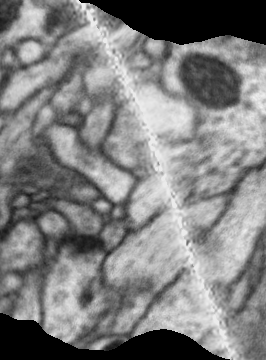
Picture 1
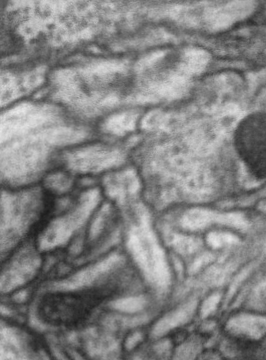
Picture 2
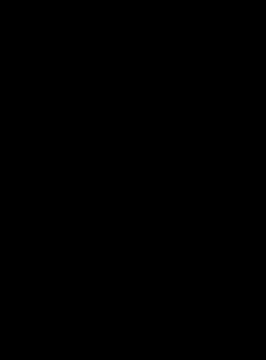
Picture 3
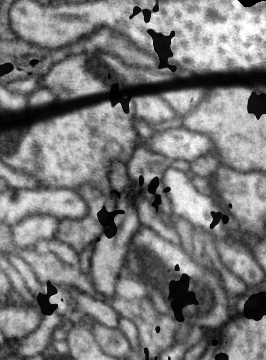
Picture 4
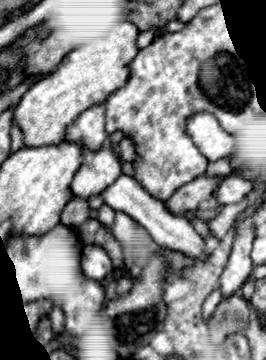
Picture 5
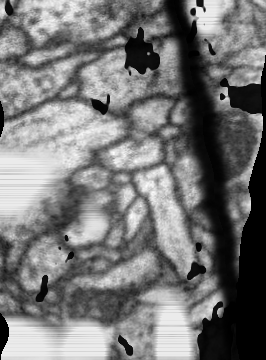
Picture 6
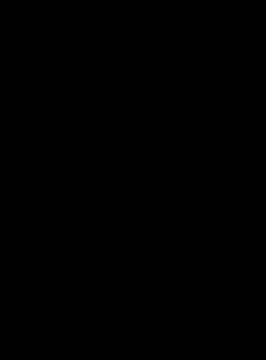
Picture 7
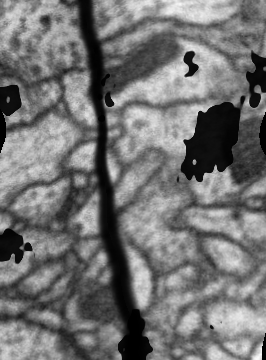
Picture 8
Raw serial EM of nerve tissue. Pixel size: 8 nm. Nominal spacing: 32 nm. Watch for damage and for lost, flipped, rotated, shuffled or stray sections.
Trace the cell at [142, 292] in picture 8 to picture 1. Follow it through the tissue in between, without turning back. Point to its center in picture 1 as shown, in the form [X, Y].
[115, 183]

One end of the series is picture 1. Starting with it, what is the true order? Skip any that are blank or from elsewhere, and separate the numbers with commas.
1, 5, 6, 2, 4, 8

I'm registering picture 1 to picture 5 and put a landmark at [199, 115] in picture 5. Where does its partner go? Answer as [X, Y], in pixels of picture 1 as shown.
[190, 117]

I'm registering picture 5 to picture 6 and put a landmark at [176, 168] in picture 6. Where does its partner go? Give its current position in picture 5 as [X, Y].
[134, 171]

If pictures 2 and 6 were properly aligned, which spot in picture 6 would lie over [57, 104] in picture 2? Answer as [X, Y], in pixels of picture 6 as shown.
[84, 103]

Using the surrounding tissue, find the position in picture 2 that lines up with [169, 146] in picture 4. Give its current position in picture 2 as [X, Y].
[100, 160]

